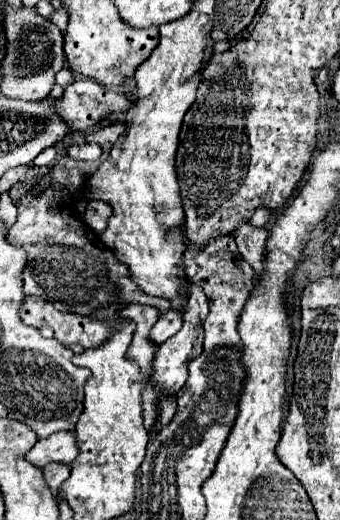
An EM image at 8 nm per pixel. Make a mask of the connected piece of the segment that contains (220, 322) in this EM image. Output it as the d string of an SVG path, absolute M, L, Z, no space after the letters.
M220 237L220 241L210 241L208 247L196 249L196 245L188 245L184 253L186 261L186 275L188 279L202 287L210 301L210 313L204 321L204 351L210 353L216 345L234 345L240 343L240 335L236 331L240 311L248 301L252 287L254 287L254 273L252 267L242 261L234 237Z

